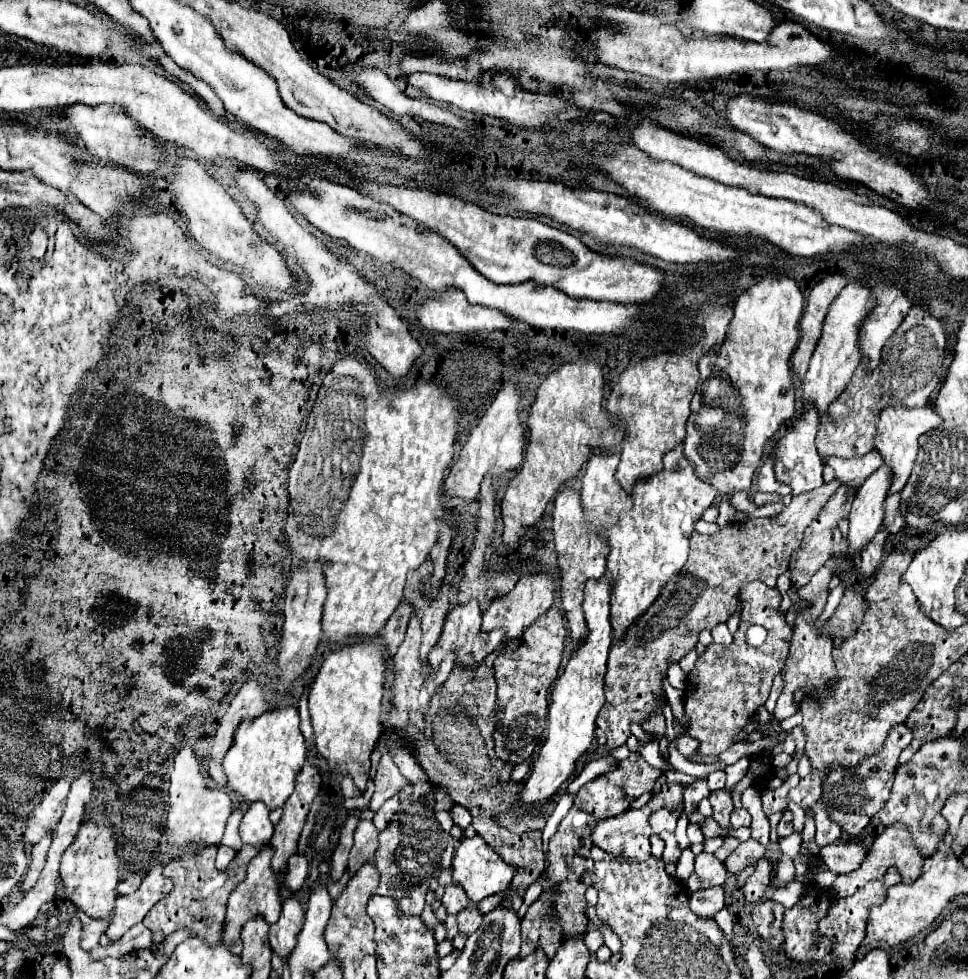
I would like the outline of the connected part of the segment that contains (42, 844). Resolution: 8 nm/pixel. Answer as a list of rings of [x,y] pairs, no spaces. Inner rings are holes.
[[[54,830],[48,831],[44,835],[44,838],[42,838],[42,840],[40,840],[36,846],[32,846],[32,850],[30,850],[32,862],[30,862],[30,870],[28,870],[26,878],[24,878],[22,890],[30,890],[30,888],[36,884],[36,880],[38,880],[38,876],[40,876],[42,868],[44,868],[46,854],[48,854],[48,850],[50,850],[50,844],[52,844],[52,836],[54,836]]]

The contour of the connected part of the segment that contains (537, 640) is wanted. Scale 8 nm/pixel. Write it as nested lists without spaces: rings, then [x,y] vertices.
[[[550,608],[532,626],[528,626],[516,652],[502,654],[494,660],[498,682],[498,708],[504,708],[498,716],[498,730],[494,732],[496,754],[512,764],[520,764],[532,756],[547,727],[547,715],[542,720],[542,712],[538,712],[536,708],[546,708],[548,714],[548,692],[558,676],[566,638],[568,636],[562,610]]]

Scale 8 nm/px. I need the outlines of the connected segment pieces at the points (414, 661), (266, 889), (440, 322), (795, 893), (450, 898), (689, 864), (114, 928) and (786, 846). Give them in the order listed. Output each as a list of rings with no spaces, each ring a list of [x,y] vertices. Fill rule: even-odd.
[[[412,614],[410,624],[408,624],[408,632],[404,642],[400,644],[396,656],[394,656],[394,670],[396,670],[396,678],[392,682],[392,710],[390,710],[390,718],[386,722],[386,728],[406,728],[408,724],[414,724],[418,728],[424,728],[424,714],[428,710],[428,702],[430,696],[434,694],[434,690],[448,678],[450,670],[454,668],[454,654],[446,654],[444,662],[440,664],[438,670],[432,670],[428,666],[428,662],[420,662],[420,642],[422,642],[422,630],[420,630],[420,620],[416,618],[416,614]]]
[[[266,848],[256,858],[252,858],[248,864],[246,878],[234,888],[234,892],[228,898],[228,914],[226,914],[226,922],[224,922],[222,940],[234,954],[242,952],[240,930],[246,920],[250,920],[254,914],[264,914],[266,922],[272,924],[280,916],[280,910],[282,910],[282,898],[280,898],[280,882],[282,880],[280,878],[282,878],[282,874],[276,874],[276,870],[272,870],[270,860],[272,860],[272,848]]]
[[[450,290],[444,294],[436,294],[434,300],[428,300],[422,304],[422,308],[418,310],[418,322],[422,322],[422,326],[426,330],[436,330],[436,332],[486,332],[486,330],[510,330],[512,322],[506,314],[486,308],[486,306],[472,306],[464,294],[460,290]]]
[[[792,882],[788,886],[776,888],[774,894],[772,894],[772,900],[780,902],[784,908],[792,908],[800,900],[802,892],[804,892],[804,884],[802,882]]]
[[[452,882],[452,884],[446,886],[446,892],[442,896],[442,904],[446,906],[448,914],[458,914],[466,906],[466,902],[468,902],[468,896],[464,894],[464,890],[460,885]]]
[[[688,848],[688,850],[682,852],[682,856],[680,856],[680,860],[678,860],[676,878],[682,880],[682,882],[686,882],[688,876],[692,874],[692,870],[694,870],[694,852]]]
[[[164,864],[154,866],[144,876],[136,894],[116,898],[112,922],[106,930],[108,938],[118,940],[126,930],[130,930],[138,922],[142,922],[144,916],[150,912],[150,908],[172,890],[172,880],[166,878],[162,872],[164,872]]]
[[[795,832],[795,834],[782,838],[779,846],[783,854],[790,856],[790,858],[796,858],[800,854],[801,843],[801,835]]]

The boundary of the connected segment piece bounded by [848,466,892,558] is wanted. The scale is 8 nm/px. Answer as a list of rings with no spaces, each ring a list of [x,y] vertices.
[[[880,466],[874,474],[866,478],[860,486],[856,500],[852,504],[852,512],[848,516],[850,532],[848,532],[848,556],[858,558],[862,548],[874,538],[876,530],[884,518],[884,500],[892,486],[892,470]]]

